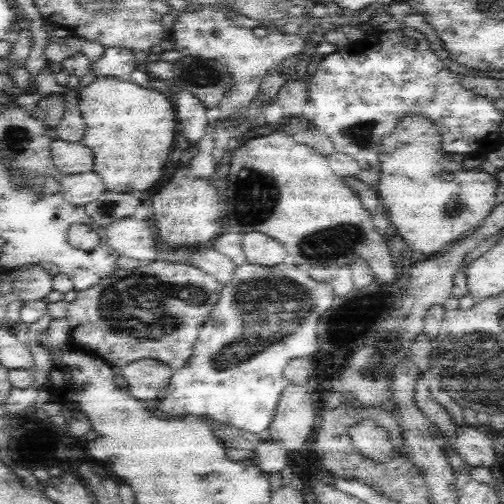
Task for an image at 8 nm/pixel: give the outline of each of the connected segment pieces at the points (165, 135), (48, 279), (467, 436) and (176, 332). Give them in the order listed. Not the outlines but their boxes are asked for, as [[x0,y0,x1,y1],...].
[[77,76,176,193],[10,265,53,304],[456,422,496,468],[65,261,221,371]]

